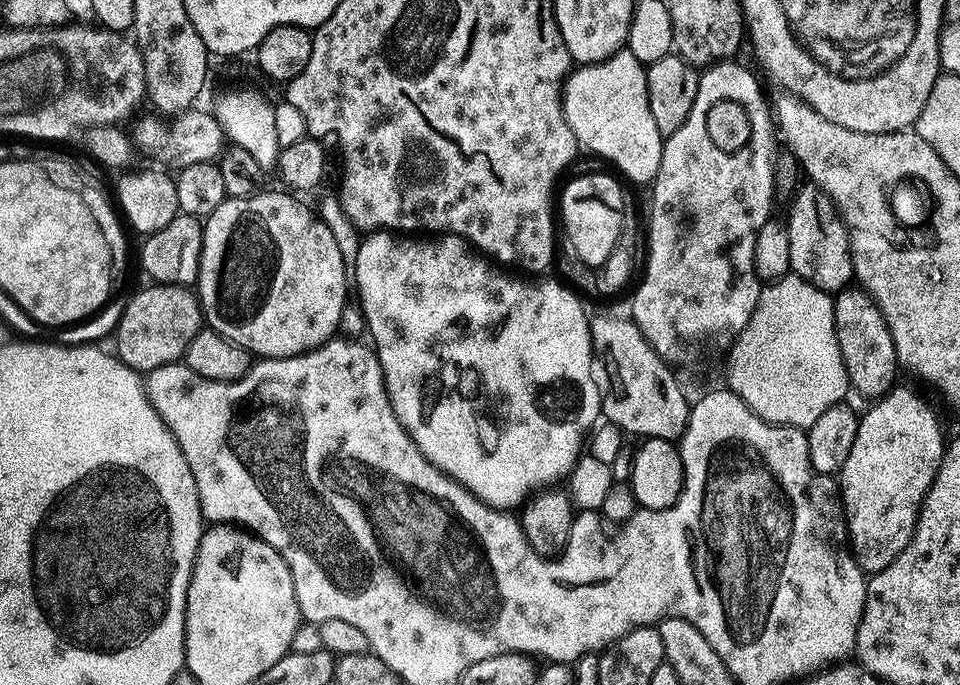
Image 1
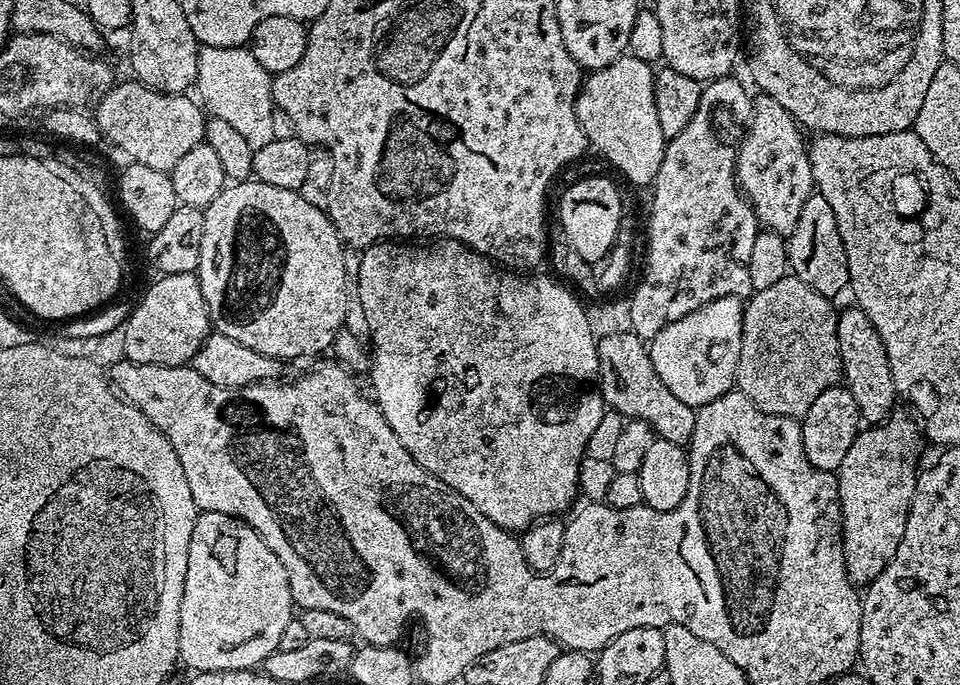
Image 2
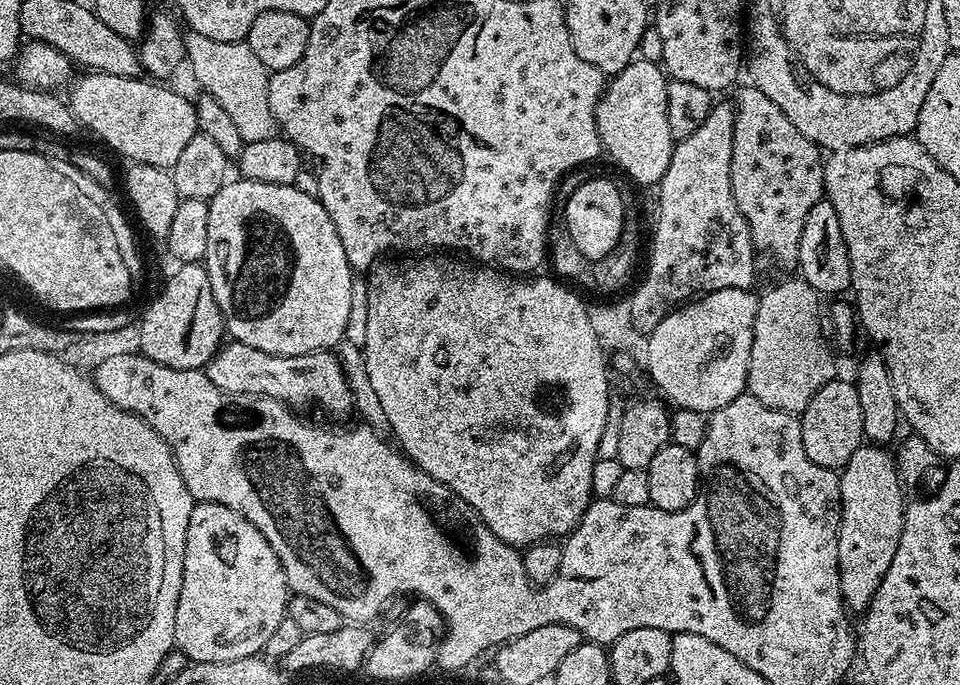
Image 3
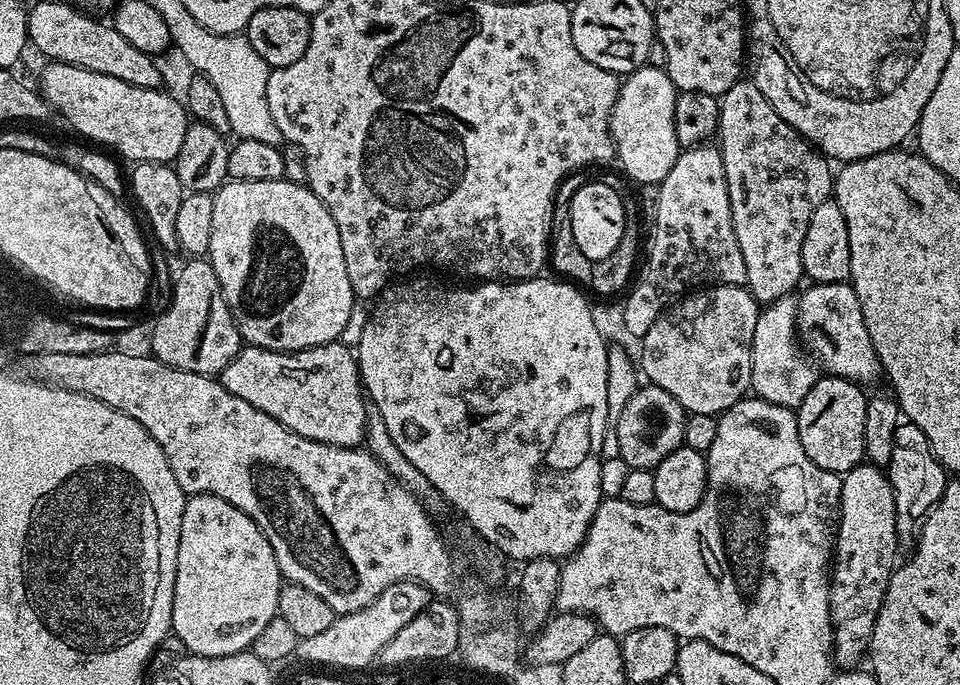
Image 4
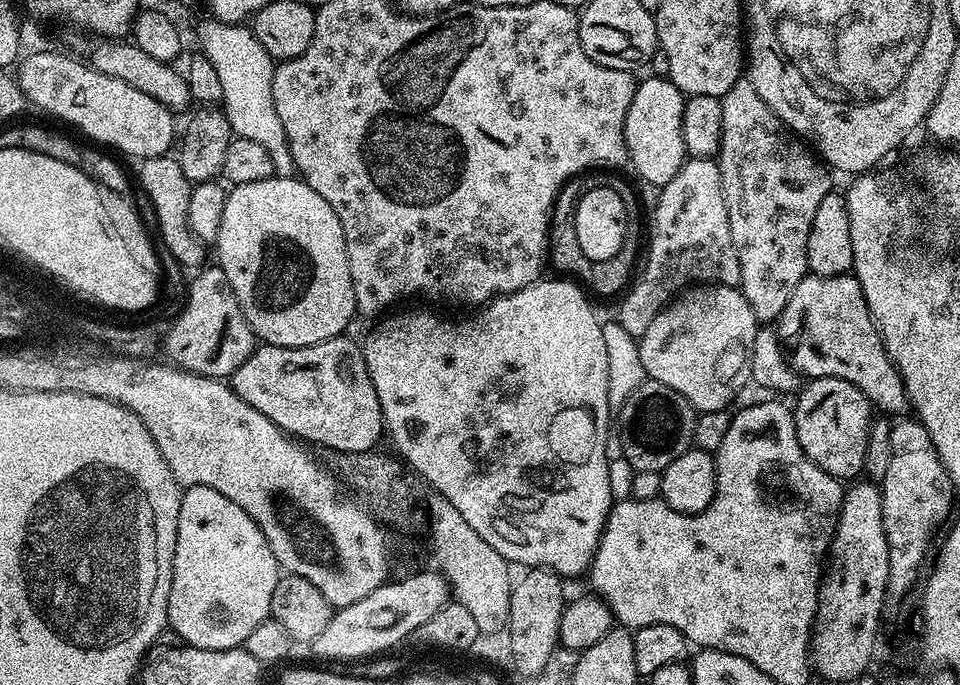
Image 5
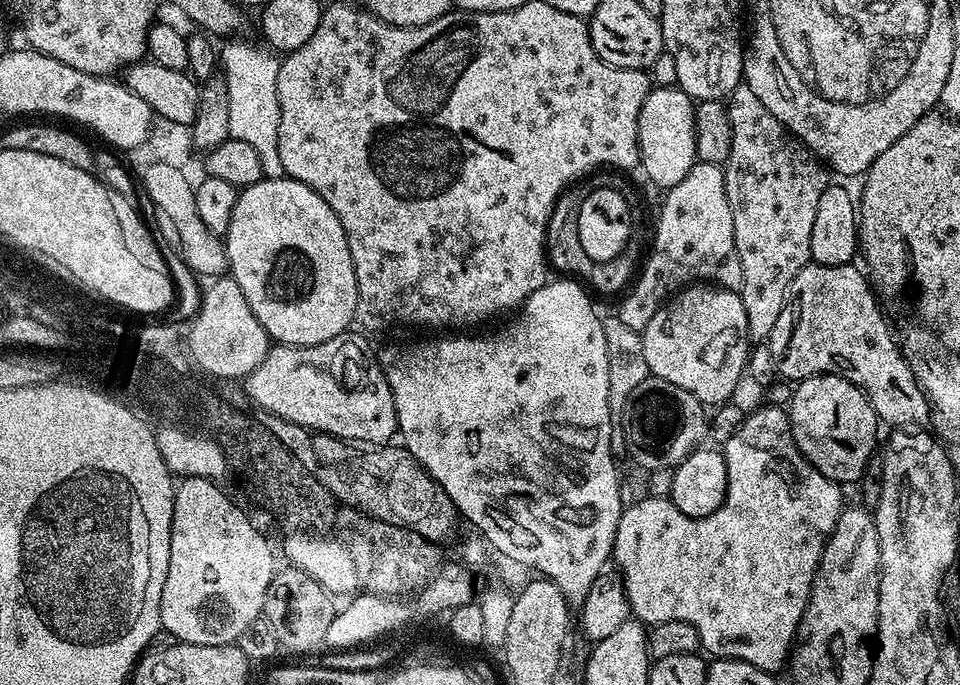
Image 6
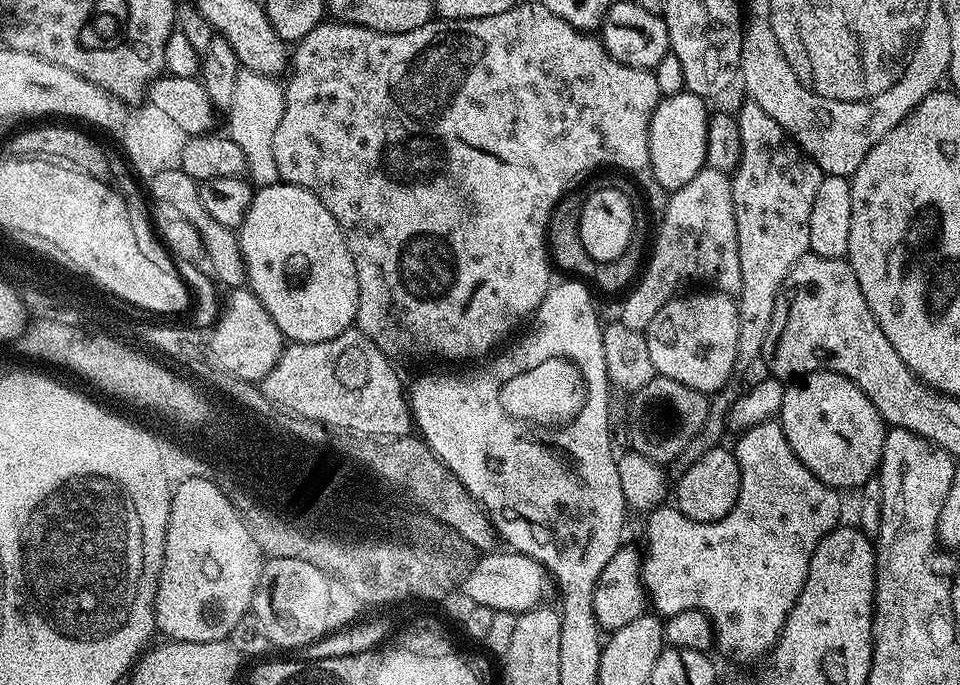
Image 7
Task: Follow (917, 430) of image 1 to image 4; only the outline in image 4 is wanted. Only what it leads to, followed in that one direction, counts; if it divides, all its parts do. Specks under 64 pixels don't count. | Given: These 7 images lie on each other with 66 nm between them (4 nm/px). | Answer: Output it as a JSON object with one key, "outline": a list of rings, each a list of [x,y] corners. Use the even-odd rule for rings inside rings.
{"outline":[[[862,462],[856,468],[851,468],[850,471],[843,473],[840,481],[840,527],[836,529],[834,559],[830,564],[828,597],[832,615],[832,650],[835,663],[841,669],[855,669],[859,665],[856,663],[865,659],[870,634],[878,618],[878,610],[882,606],[888,583],[898,564],[896,548],[898,549],[896,503],[892,484],[887,475],[875,464]]]}

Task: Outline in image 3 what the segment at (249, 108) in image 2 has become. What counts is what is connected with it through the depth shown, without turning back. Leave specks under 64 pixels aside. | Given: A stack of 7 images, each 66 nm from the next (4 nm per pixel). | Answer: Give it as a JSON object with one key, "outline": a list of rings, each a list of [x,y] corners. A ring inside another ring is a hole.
{"outline":[[[189,31],[184,37],[187,63],[192,63],[192,76],[203,91],[218,98],[219,104],[230,114],[238,134],[245,142],[265,140],[274,135],[274,121],[268,97],[268,77],[266,66],[258,62],[254,50],[246,42],[214,42],[206,34]]]}

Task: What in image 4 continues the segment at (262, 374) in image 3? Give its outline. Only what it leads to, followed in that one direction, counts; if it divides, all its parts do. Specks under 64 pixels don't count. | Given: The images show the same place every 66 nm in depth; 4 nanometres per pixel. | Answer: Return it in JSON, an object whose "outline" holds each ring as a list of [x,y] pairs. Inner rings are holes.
{"outline":[[[341,342],[297,352],[244,346],[230,366],[221,370],[218,379],[234,398],[250,402],[250,406],[270,414],[282,426],[294,430],[294,434],[302,434],[302,438],[339,448],[355,448],[365,443],[366,393],[360,382],[360,367],[356,365],[355,351]]]}

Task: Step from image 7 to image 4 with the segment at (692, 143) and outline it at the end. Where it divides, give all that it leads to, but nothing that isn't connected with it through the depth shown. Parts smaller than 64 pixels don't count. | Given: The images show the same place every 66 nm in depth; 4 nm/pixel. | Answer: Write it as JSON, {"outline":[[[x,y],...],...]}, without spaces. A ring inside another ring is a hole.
{"outline":[[[645,66],[636,72],[627,73],[623,77],[620,93],[614,102],[614,110],[610,114],[610,134],[616,147],[615,159],[620,160],[623,175],[629,181],[637,180],[640,184],[658,186],[670,174],[670,166],[674,166],[682,151],[678,142],[678,134],[674,134],[674,106],[678,89],[662,68]]]}

